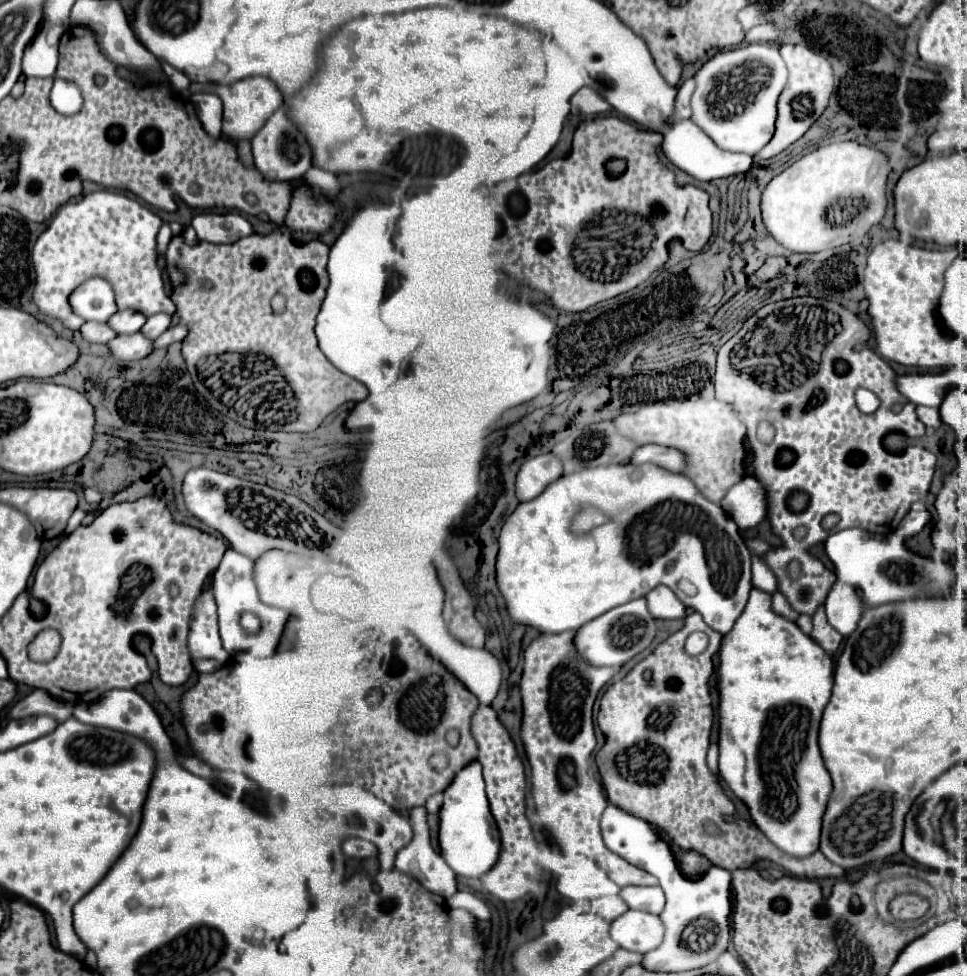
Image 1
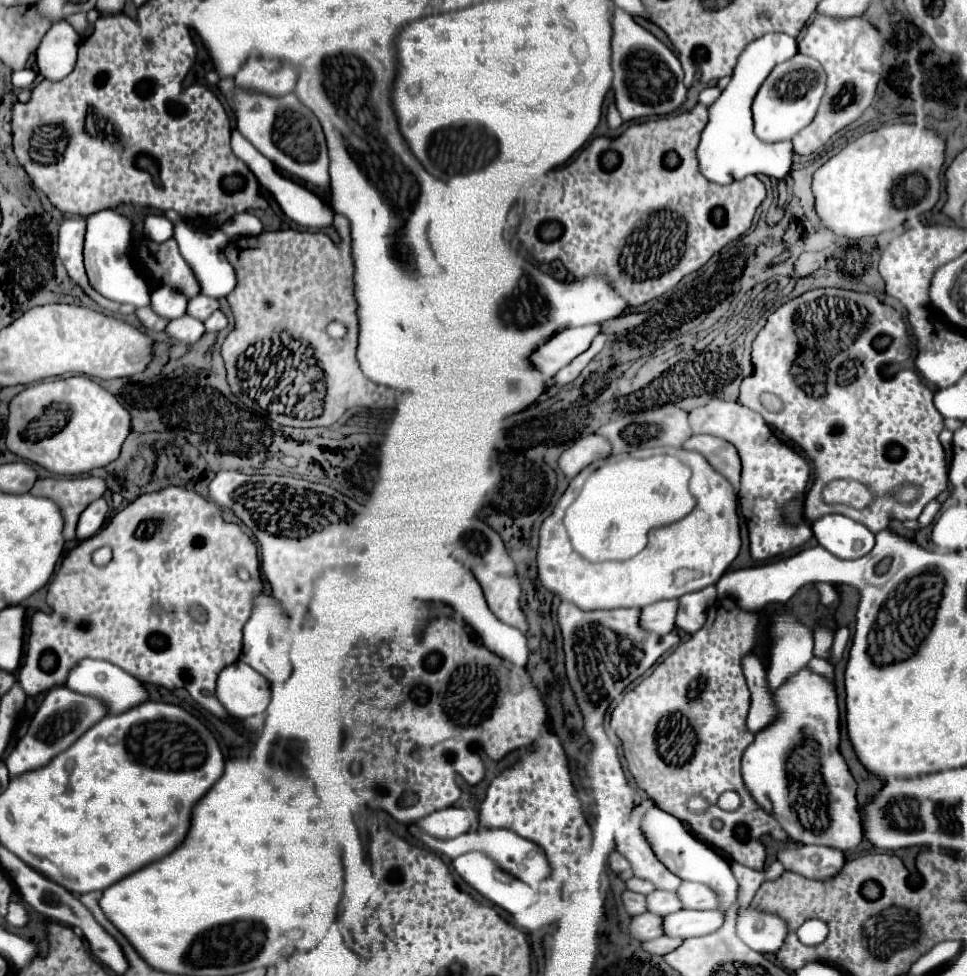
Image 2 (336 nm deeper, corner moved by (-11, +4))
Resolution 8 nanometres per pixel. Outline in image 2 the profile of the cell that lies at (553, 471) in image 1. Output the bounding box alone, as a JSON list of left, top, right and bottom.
[559,434,611,478]

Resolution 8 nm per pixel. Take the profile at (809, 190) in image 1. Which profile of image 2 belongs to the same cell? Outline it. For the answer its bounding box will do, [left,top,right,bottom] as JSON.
[815,124,945,238]

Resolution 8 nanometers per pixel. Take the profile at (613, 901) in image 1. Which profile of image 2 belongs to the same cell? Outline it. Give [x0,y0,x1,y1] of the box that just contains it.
[647,890,683,916]

